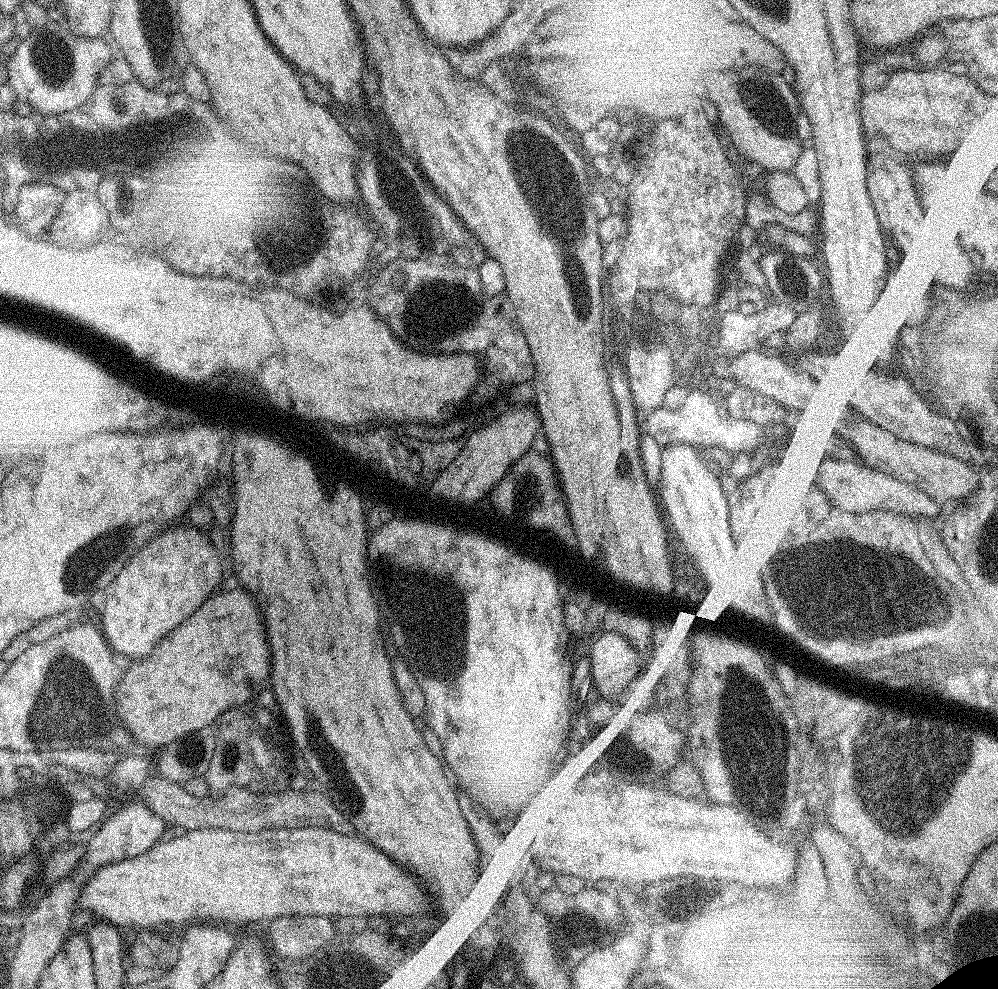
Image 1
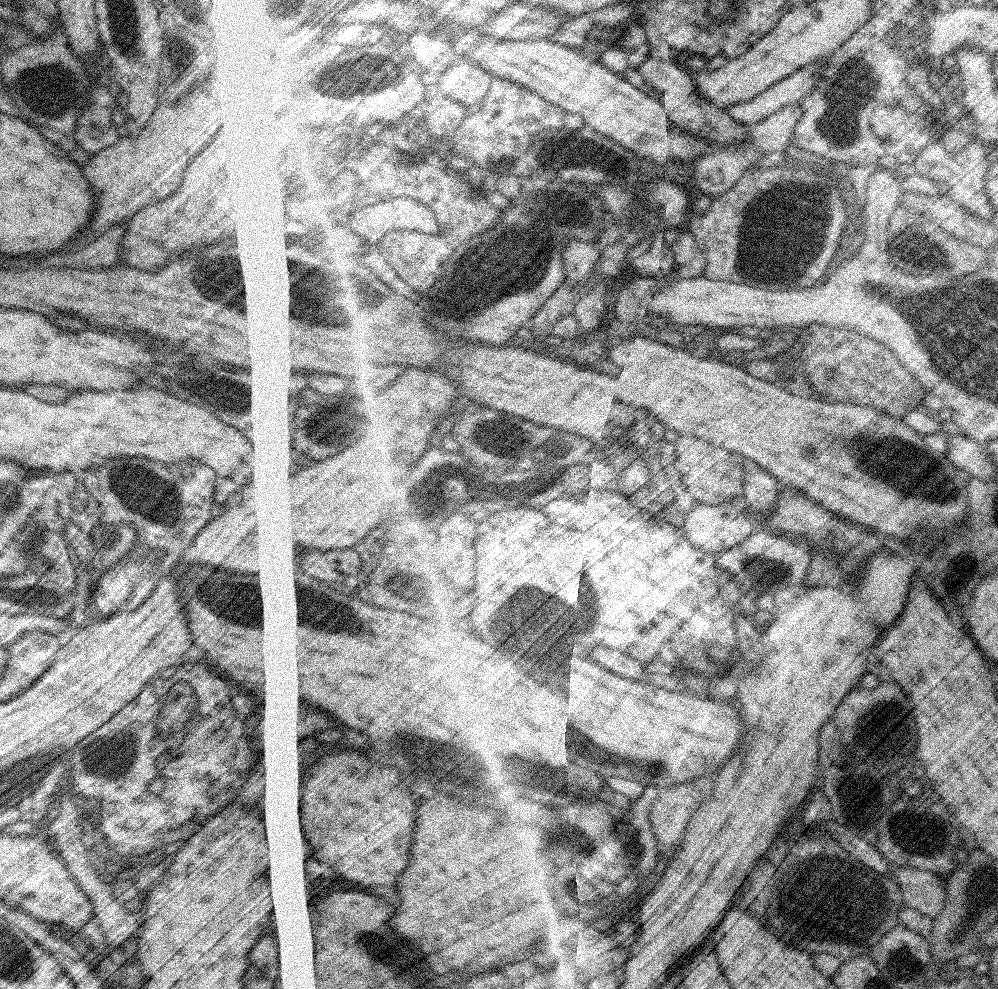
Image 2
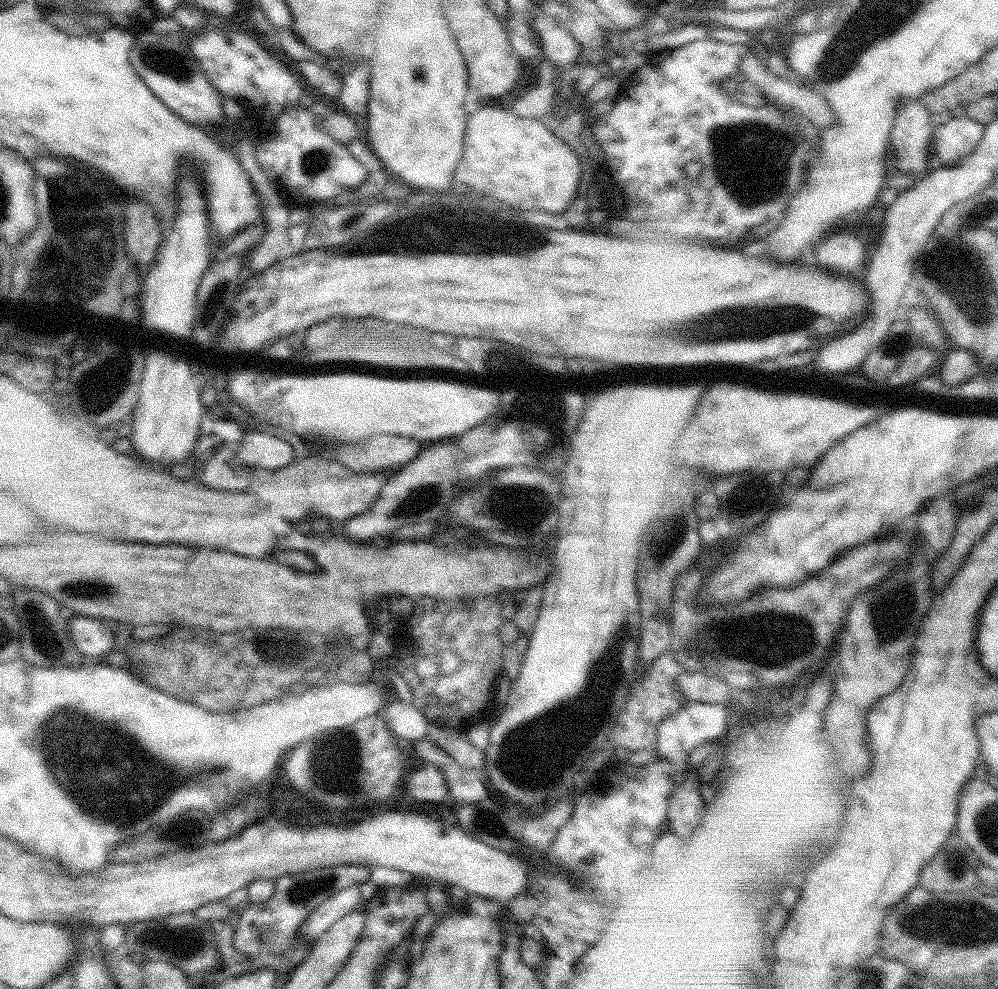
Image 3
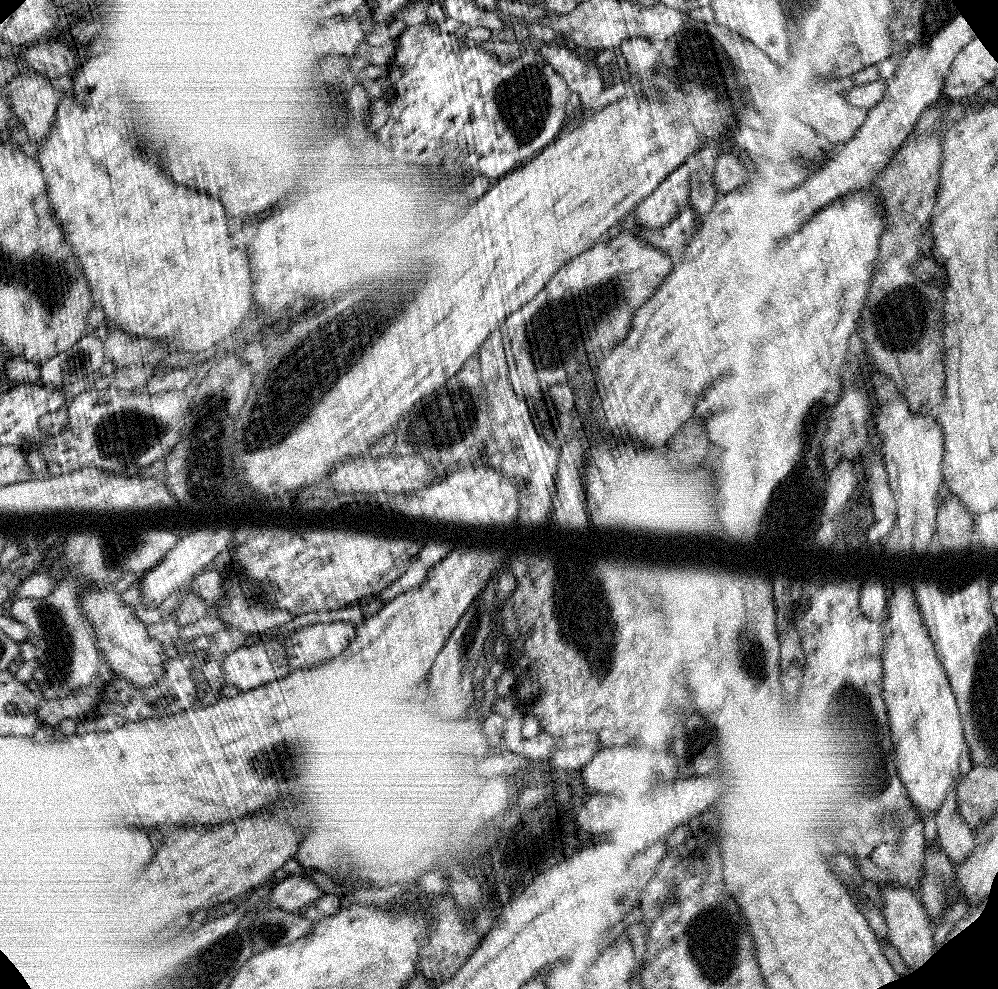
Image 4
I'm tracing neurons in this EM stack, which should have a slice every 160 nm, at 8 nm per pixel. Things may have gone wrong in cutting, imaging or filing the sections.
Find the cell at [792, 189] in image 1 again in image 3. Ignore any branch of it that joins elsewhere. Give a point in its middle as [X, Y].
[687, 808]

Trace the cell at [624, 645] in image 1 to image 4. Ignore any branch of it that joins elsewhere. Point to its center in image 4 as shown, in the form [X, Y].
[310, 647]

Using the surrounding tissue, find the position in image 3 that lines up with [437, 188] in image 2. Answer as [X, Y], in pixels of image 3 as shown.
[662, 757]

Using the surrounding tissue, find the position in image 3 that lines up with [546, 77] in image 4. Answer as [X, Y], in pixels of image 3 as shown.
[796, 181]

